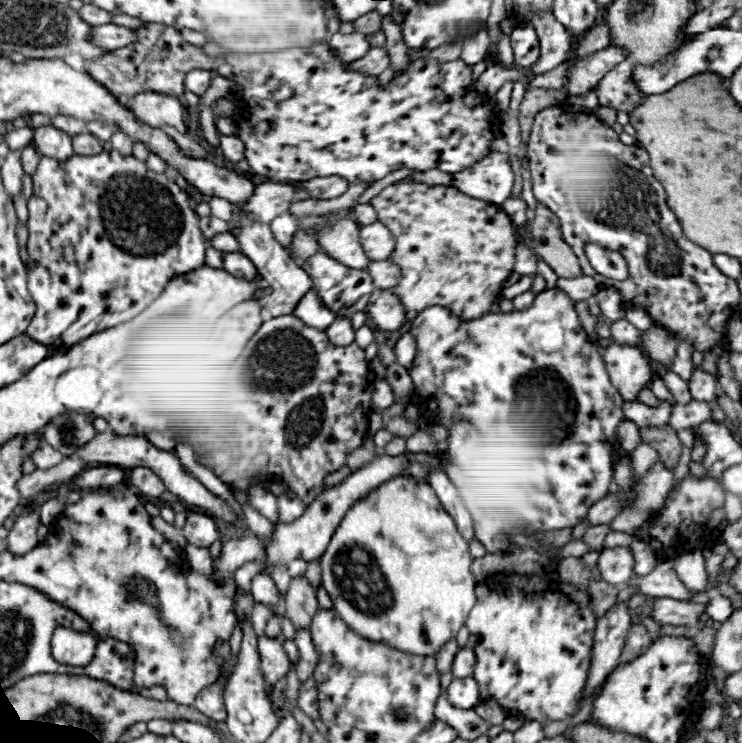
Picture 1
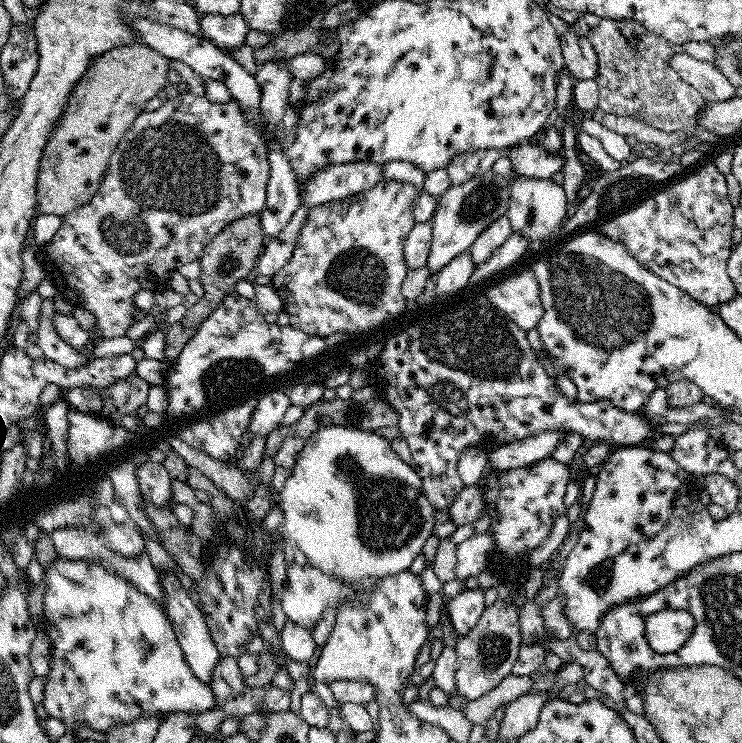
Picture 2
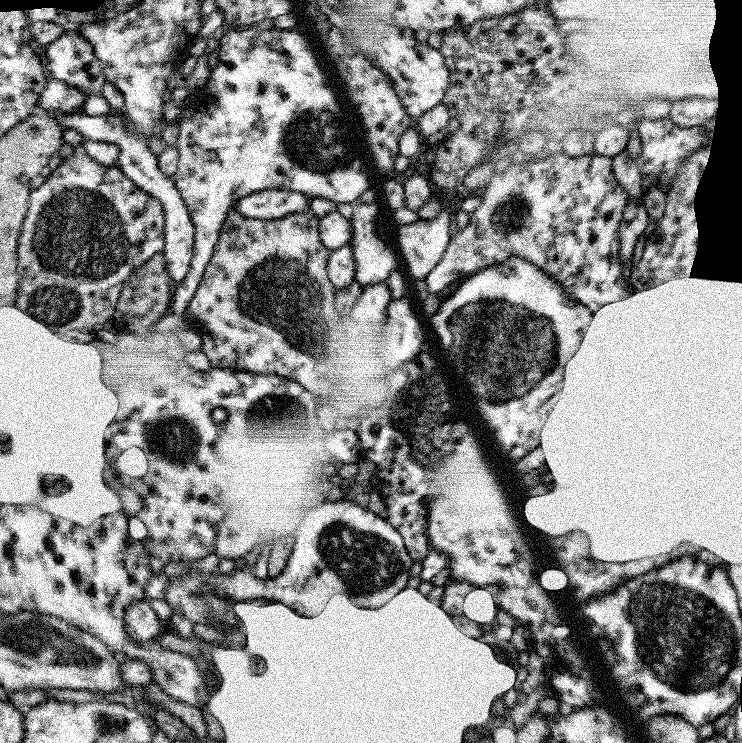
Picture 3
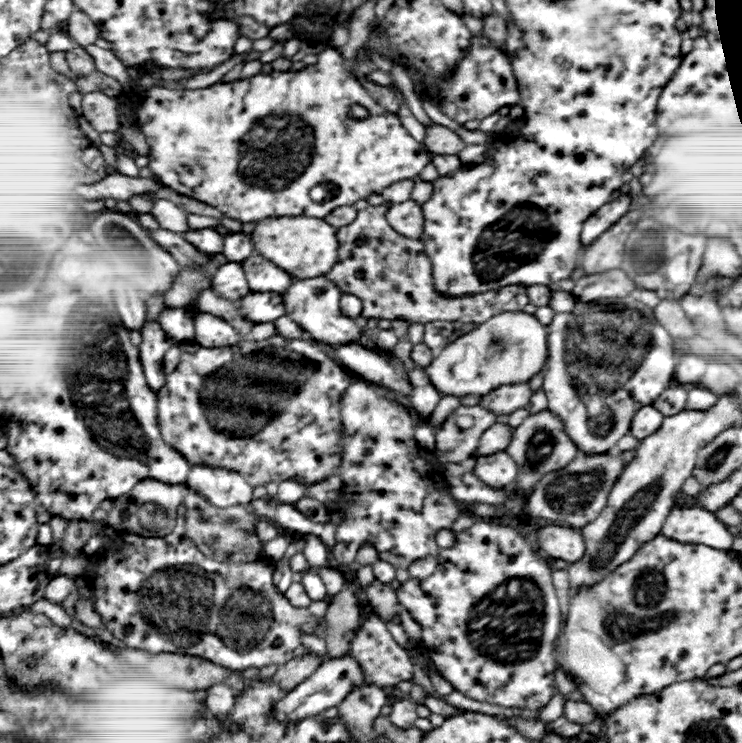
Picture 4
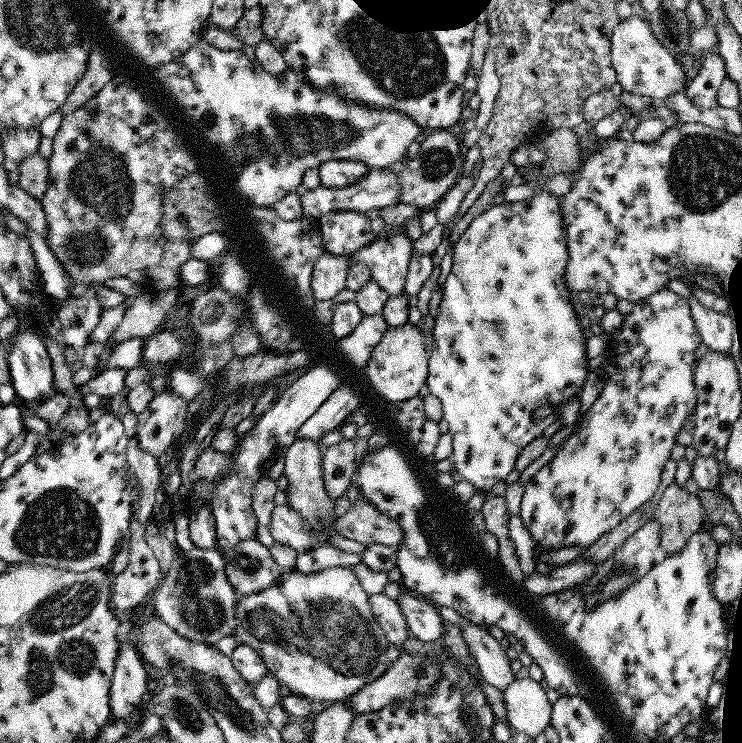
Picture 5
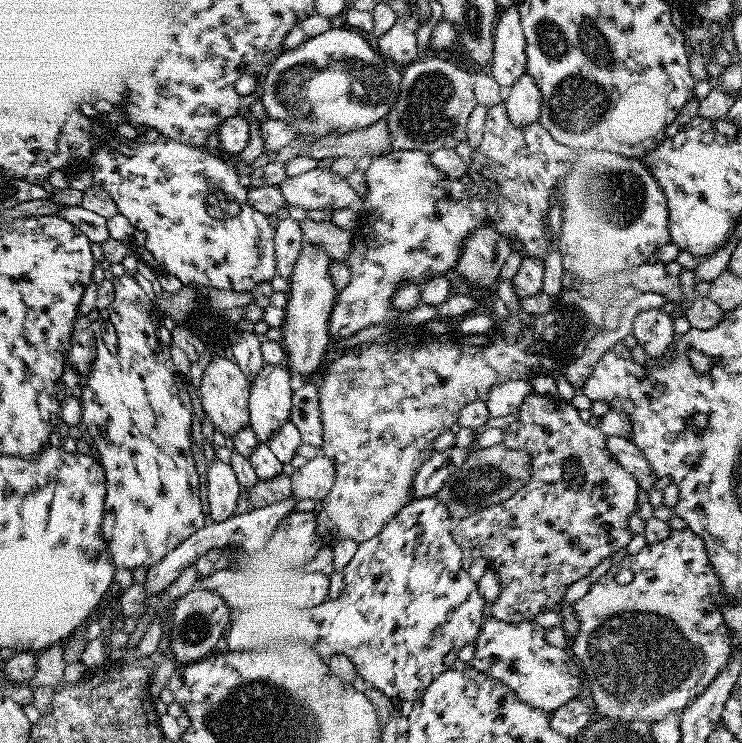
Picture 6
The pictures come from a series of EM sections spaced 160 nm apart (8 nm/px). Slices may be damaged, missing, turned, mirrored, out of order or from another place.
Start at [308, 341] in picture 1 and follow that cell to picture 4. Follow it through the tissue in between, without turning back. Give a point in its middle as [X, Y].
[391, 274]

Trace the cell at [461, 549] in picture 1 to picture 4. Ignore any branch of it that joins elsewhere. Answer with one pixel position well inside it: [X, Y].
[508, 348]

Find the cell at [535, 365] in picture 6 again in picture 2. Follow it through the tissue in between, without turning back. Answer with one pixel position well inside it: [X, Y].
[347, 276]

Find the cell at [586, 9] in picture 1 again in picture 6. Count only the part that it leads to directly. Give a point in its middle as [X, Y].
[512, 650]

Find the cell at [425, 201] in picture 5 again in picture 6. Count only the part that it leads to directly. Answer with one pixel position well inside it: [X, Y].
[199, 619]

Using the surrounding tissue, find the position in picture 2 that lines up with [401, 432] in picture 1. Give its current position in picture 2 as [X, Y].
[340, 386]

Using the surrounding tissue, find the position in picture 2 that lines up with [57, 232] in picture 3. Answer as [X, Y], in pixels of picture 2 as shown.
[152, 159]

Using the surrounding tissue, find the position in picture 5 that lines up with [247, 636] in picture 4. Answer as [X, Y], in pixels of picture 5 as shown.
[62, 248]

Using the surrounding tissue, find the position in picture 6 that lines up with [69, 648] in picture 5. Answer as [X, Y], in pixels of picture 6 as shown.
[567, 55]

